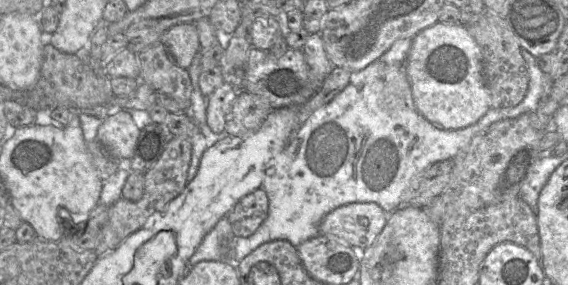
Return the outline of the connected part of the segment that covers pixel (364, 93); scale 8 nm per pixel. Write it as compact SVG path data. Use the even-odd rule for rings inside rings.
M399 39L376 61L366 68L351 73L348 85L330 102L313 111L298 127L286 147L266 164L263 189L269 200L268 215L259 228L248 237L234 237L228 260L236 265L260 245L273 240L287 240L298 247L315 237L326 214L344 204L375 202L390 214L402 205L402 195L409 193L411 182L430 165L453 159L472 138L491 124L506 118L515 118L538 107L548 96L552 78L543 73L538 59L522 49L528 69L529 83L524 99L514 107L493 108L474 124L460 129L443 129L426 120L415 108L407 77L408 53L413 39Z

